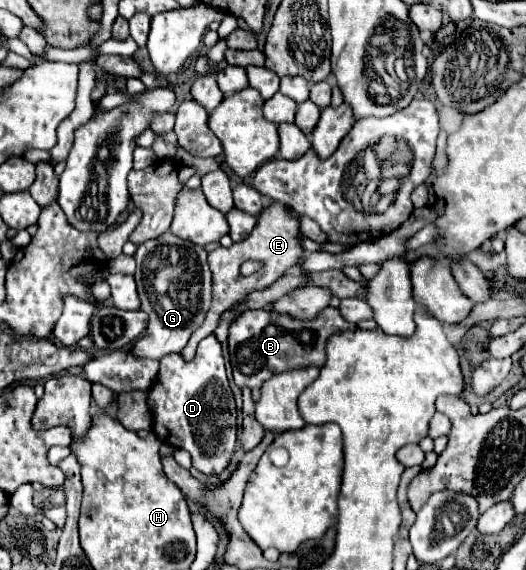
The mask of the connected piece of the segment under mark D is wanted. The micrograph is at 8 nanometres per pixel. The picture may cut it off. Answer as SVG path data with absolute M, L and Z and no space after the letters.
M215 335L199 341L191 361L185 361L181 353L163 357L147 401L153 415L153 433L161 443L189 451L193 467L201 473L221 473L227 467L237 441L237 409L225 375L223 349Z

